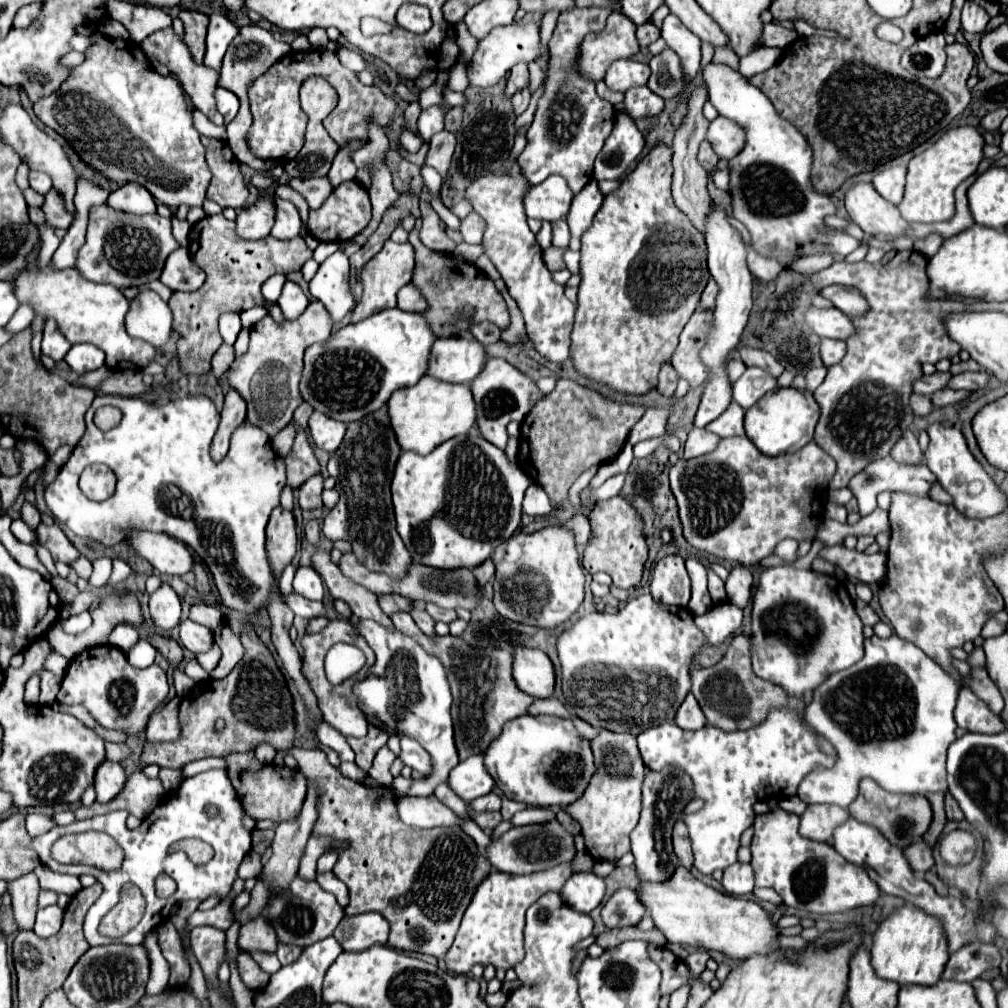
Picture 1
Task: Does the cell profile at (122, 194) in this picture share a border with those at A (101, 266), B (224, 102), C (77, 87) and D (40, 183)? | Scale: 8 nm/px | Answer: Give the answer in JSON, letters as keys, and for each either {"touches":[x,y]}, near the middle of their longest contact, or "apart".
{"A":{"touches":[128,211]},"B":"apart","C":{"touches":[141,185]},"D":"apart"}

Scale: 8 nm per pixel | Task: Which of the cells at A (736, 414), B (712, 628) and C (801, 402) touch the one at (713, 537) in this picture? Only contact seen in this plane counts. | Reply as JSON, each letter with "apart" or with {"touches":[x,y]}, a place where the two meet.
{"A":{"touches":[732,436]},"B":"apart","C":{"touches":[776,455]}}

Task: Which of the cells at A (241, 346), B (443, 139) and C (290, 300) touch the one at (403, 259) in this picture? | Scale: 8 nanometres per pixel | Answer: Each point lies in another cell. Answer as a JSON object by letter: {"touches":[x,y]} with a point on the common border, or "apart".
{"A":"apart","B":"apart","C":"apart"}

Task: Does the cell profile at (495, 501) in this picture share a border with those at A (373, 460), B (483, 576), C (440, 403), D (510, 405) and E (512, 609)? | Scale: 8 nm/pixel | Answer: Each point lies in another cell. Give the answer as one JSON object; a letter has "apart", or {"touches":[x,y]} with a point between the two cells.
{"A":{"touches":[394,513]},"B":{"touches":[481,563]},"C":{"touches":[437,446]},"D":{"touches":[489,441]},"E":{"touches":[502,543]}}

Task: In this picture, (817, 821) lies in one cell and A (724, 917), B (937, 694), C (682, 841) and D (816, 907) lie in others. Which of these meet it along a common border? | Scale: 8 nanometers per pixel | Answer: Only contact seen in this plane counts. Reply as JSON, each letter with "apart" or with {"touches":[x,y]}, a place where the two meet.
{"A":"apart","B":{"touches":[829,804]},"C":"apart","D":{"touches":[808,837]}}

